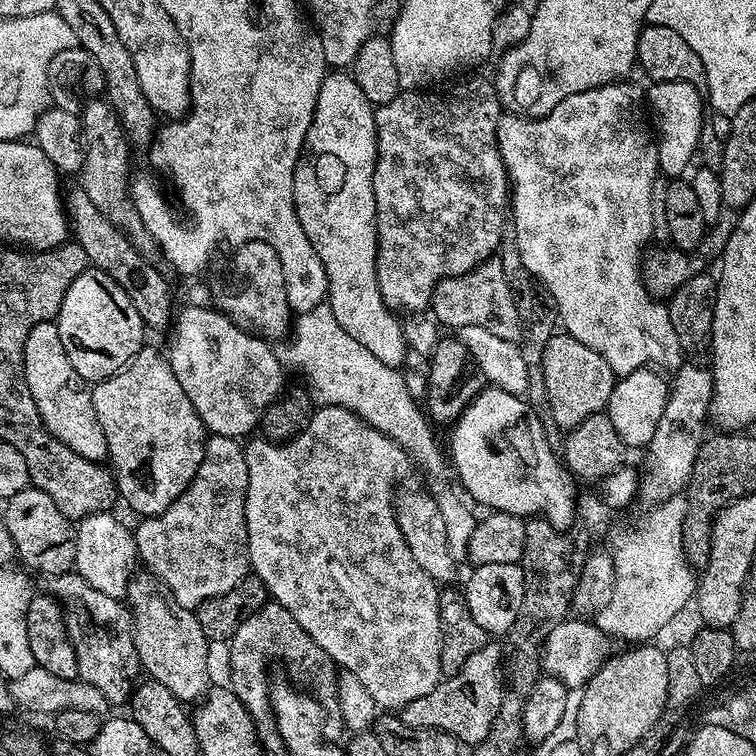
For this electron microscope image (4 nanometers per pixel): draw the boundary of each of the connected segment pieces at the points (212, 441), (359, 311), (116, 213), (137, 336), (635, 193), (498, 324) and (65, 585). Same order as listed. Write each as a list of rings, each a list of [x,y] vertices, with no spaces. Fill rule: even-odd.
[[[209,435],[204,441],[204,457],[186,490],[177,500],[162,514],[157,516],[145,516],[139,521],[140,529],[135,529],[136,555],[141,565],[148,566],[147,571],[155,576],[165,589],[170,593],[171,599],[184,608],[196,610],[200,604],[212,599],[216,595],[224,595],[232,587],[238,586],[244,578],[249,575],[250,565],[248,562],[248,539],[246,538],[246,486],[248,485],[248,471],[246,470],[246,454],[244,444],[235,436],[213,436]]]
[[[332,70],[318,90],[318,102],[310,130],[304,139],[304,151],[294,170],[294,206],[314,254],[322,258],[326,270],[328,294],[326,303],[334,310],[342,330],[355,338],[361,346],[366,346],[374,358],[386,362],[386,366],[399,369],[404,356],[409,355],[408,343],[404,340],[404,330],[378,290],[376,277],[376,203],[374,202],[374,166],[376,165],[376,114],[374,105],[362,94],[362,86],[344,70]]]
[[[92,98],[82,111],[84,165],[78,173],[79,187],[90,196],[90,201],[117,227],[128,234],[144,232],[144,223],[132,205],[129,192],[130,175],[128,176],[128,148],[130,142],[124,134],[117,113],[112,111],[111,104],[104,98]]]
[[[89,266],[82,274],[78,274],[78,278],[74,278],[74,282],[70,282],[70,290],[66,290],[66,298],[62,298],[62,306],[55,321],[58,334],[62,334],[62,346],[66,346],[66,358],[70,358],[74,370],[78,370],[78,374],[82,374],[82,378],[89,382],[99,382],[122,371],[134,358],[134,354],[138,354],[138,350],[146,344],[143,318],[134,308],[129,294],[114,278],[93,266]]]
[[[617,82],[594,90],[582,90],[582,94],[570,94],[570,98],[562,98],[562,102],[558,102],[558,106],[554,106],[554,110],[550,110],[550,114],[545,116],[525,118],[520,114],[515,114],[516,116],[504,114],[496,123],[496,145],[500,151],[500,158],[508,169],[510,181],[510,222],[517,230],[517,246],[522,265],[529,271],[537,285],[544,292],[546,290],[552,295],[552,300],[556,303],[555,315],[560,324],[564,323],[561,324],[563,331],[578,338],[582,346],[590,346],[590,350],[598,350],[598,354],[602,354],[602,358],[610,362],[610,370],[616,373],[617,377],[649,366],[655,366],[660,370],[665,370],[664,368],[675,370],[686,360],[686,349],[678,342],[678,334],[674,334],[667,303],[652,296],[648,292],[648,287],[644,285],[642,261],[649,247],[648,239],[651,238],[652,227],[654,227],[652,187],[656,184],[656,176],[658,177],[659,159],[656,156],[657,142],[650,131],[649,121],[644,116],[644,120],[640,117],[631,94],[623,88],[624,86],[623,83]]]
[[[496,254],[482,261],[474,271],[443,279],[432,295],[430,310],[433,317],[450,330],[459,330],[462,326],[485,327],[490,334],[512,343],[520,337],[516,299],[506,282],[500,257]]]
[[[73,570],[53,576],[47,581],[47,591],[55,596],[64,609],[68,640],[74,646],[78,660],[78,677],[94,690],[102,690],[109,705],[122,705],[132,695],[136,675],[141,675],[140,659],[132,633],[132,614],[124,600],[110,598],[102,590],[94,590],[86,578]]]

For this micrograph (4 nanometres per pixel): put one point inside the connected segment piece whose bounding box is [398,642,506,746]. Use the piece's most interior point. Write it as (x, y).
(465, 705)

